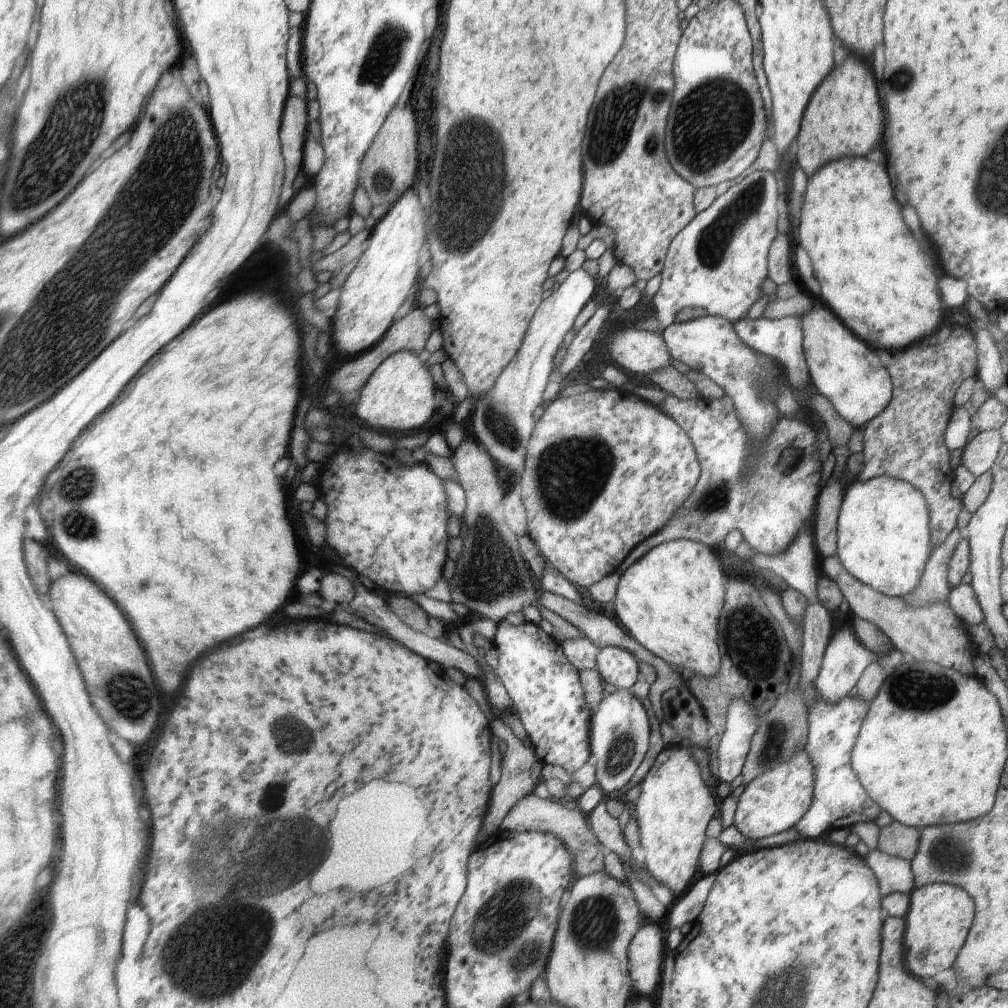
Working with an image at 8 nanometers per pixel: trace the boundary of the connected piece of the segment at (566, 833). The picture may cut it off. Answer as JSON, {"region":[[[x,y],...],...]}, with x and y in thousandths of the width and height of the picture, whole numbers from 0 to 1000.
{"region":[[[529,788],[514,794],[506,806],[500,810],[495,819],[498,824],[536,824],[551,827],[559,834],[563,841],[570,848],[570,860],[573,870],[578,870],[593,864],[599,864],[601,845],[594,837],[593,831],[579,812],[578,805],[567,796],[549,796]]]}

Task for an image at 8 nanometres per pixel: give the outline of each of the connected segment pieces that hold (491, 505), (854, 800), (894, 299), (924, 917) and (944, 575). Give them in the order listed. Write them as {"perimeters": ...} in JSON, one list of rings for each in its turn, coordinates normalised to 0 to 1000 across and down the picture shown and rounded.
{"perimeters":[[[[464,434],[449,447],[450,464],[455,479],[462,489],[462,504],[459,510],[461,527],[460,542],[452,554],[450,571],[445,576],[447,597],[460,599],[469,611],[476,611],[496,618],[506,607],[516,607],[522,599],[532,596],[532,583],[524,560],[520,558],[512,530],[502,522],[498,512],[500,488],[494,482],[490,458],[472,438]]],[[[851,689],[846,692],[837,690],[829,698],[825,698],[825,696],[813,691],[813,694],[810,694],[804,700],[804,704],[801,706],[803,727],[799,744],[805,750],[806,758],[809,759],[809,792],[806,794],[801,808],[788,817],[788,821],[794,825],[796,831],[812,832],[817,825],[829,823],[829,821],[841,821],[852,815],[855,817],[855,815],[868,815],[870,813],[874,804],[873,799],[869,798],[869,795],[861,790],[860,783],[857,782],[851,767],[844,758],[844,746],[848,741],[852,725],[855,724],[857,713],[860,712],[862,701],[862,696],[855,694]]],[[[833,157],[825,160],[825,163],[819,163],[819,167],[815,167],[813,171],[809,171],[801,179],[800,190],[798,191],[798,201],[794,215],[794,223],[792,224],[792,243],[796,244],[803,252],[806,259],[808,274],[812,278],[814,286],[814,292],[812,299],[816,300],[836,318],[838,322],[849,333],[855,337],[859,337],[865,345],[874,348],[887,349],[897,347],[913,338],[919,333],[926,333],[927,329],[935,323],[935,315],[937,315],[937,308],[935,308],[935,292],[933,292],[933,284],[931,284],[931,272],[927,266],[927,256],[923,250],[919,250],[915,246],[915,242],[907,236],[907,232],[903,230],[901,234],[901,224],[895,216],[895,204],[889,200],[887,192],[885,192],[885,183],[883,177],[879,173],[879,169],[873,163],[867,163],[859,157]]],[[[940,876],[908,879],[902,889],[903,901],[898,909],[901,921],[897,929],[901,962],[914,971],[925,970],[947,955],[959,935],[959,928],[966,919],[967,892],[955,881]]],[[[949,520],[938,536],[926,545],[911,581],[896,591],[905,603],[917,603],[923,601],[923,597],[941,597],[943,582],[940,579],[940,558],[948,540],[955,534],[957,530],[952,528]]]]}

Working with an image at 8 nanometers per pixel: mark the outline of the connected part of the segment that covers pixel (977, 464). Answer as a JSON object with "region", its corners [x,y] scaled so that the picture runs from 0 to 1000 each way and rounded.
{"region":[[[982,426],[971,429],[963,435],[955,444],[954,460],[970,473],[982,465],[992,451],[990,446],[994,442],[994,435],[990,427]]]}

